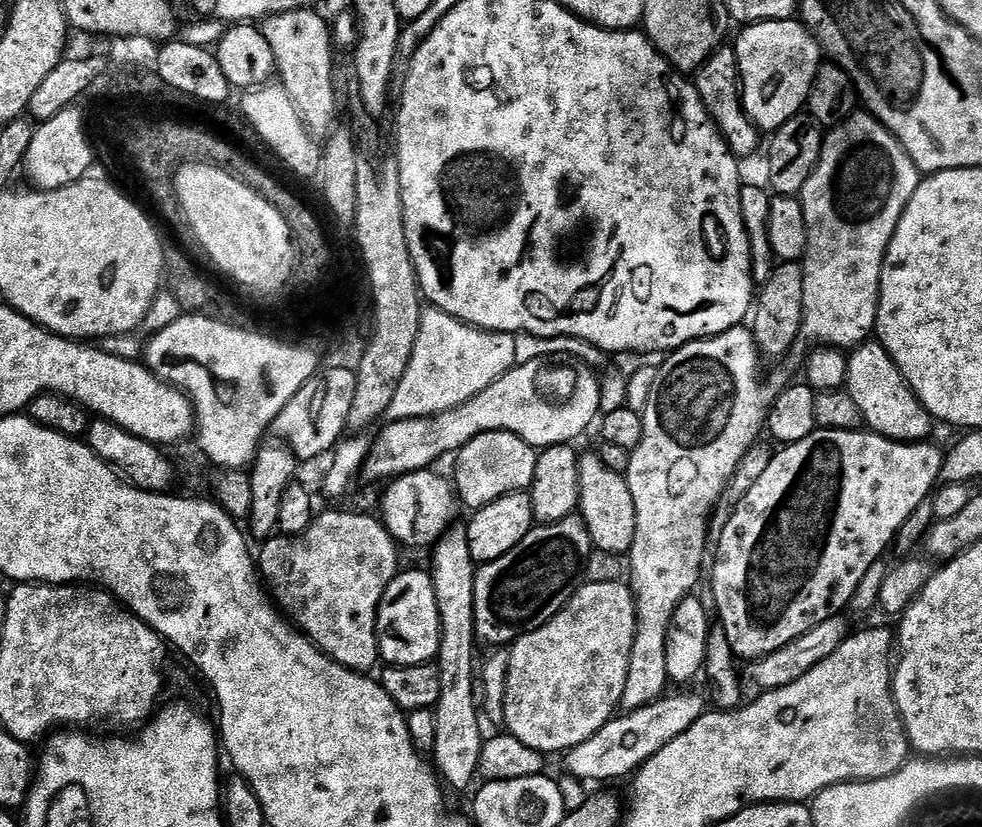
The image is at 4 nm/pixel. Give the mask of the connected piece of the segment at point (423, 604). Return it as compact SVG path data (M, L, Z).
M397 571L376 612L376 651L379 659L388 666L431 664L440 653L440 640L439 608L431 575L427 571Z

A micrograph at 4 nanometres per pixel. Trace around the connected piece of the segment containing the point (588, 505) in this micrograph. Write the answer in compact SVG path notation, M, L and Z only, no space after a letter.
M596 456L579 457L580 461L580 503L578 505L579 515L584 517L584 524L588 527L588 533L593 545L604 552L628 552L633 551L637 543L636 535L636 507L634 498L628 489L628 481L623 475L620 476L612 468L607 468Z

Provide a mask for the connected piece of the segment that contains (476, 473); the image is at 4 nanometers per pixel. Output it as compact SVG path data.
M483 432L460 449L456 460L455 479L465 486L468 498L463 502L469 509L479 510L484 505L511 492L523 492L531 485L532 470L537 453L523 440L509 432Z

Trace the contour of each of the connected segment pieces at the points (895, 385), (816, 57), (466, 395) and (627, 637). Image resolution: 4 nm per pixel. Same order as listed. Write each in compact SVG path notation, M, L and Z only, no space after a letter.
M865 342L848 356L846 391L858 402L864 424L887 440L924 442L929 439L934 417L924 409L915 392L908 387L904 375L893 362L891 354L879 342Z
M796 18L767 20L747 25L736 40L736 64L740 67L739 87L742 89L744 113L761 133L775 134L786 122L801 115L816 77L821 75L822 45L803 26Z
M435 311L433 318L421 317L420 335L415 340L414 354L411 355L410 366L406 374L399 380L395 388L395 394L385 415L389 421L412 420L424 416L436 416L450 409L465 404L470 398L476 397L479 393L490 386L516 366L515 362L515 335L509 332L487 332L482 336L482 329L475 328L455 317L450 317L441 311Z
M610 580L602 582L592 582L583 586L579 585L574 591L568 604L554 618L548 620L542 627L522 635L519 639L513 641L509 649L509 670L506 682L506 694L504 698L504 724L507 731L519 742L543 754L550 752L559 752L564 754L569 749L586 742L598 730L606 726L608 721L617 715L620 708L620 698L626 686L626 674L629 672L630 650L633 649L633 640L636 637L636 603L635 596L631 592L629 585L624 585Z

